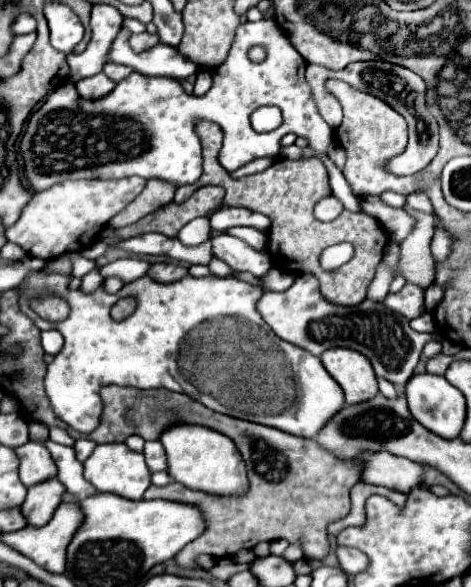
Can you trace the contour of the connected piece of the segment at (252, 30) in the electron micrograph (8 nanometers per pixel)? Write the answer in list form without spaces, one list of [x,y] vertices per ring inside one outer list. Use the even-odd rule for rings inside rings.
[[[270,18],[260,22],[242,22],[236,28],[236,36],[230,46],[228,58],[222,66],[214,70],[214,84],[204,96],[186,94],[178,80],[162,78],[162,76],[152,78],[152,76],[132,72],[128,78],[118,82],[108,96],[100,100],[82,100],[74,88],[74,82],[68,80],[62,86],[58,86],[58,90],[48,94],[42,106],[36,112],[32,112],[26,122],[26,132],[20,140],[24,176],[34,192],[42,192],[64,180],[124,178],[134,174],[146,180],[150,178],[164,180],[174,186],[194,184],[200,178],[200,170],[202,170],[202,146],[200,146],[200,138],[192,130],[192,124],[196,120],[214,120],[216,124],[222,126],[224,142],[220,150],[220,164],[228,172],[244,166],[254,158],[264,158],[264,156],[276,158],[280,152],[280,140],[288,132],[306,138],[308,148],[320,154],[326,154],[328,146],[332,144],[332,128],[322,120],[322,116],[316,110],[316,104],[310,96],[310,86],[304,78],[304,70],[306,70],[306,60],[296,52],[292,42]],[[254,46],[264,46],[266,50],[266,58],[258,64],[248,58],[248,50]],[[264,104],[278,106],[282,110],[284,122],[280,128],[268,134],[258,134],[250,126],[250,114]]]

